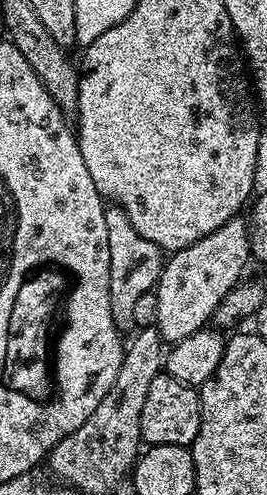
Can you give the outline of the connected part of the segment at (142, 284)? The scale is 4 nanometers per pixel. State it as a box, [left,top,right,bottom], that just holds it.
[104,204,164,335]

